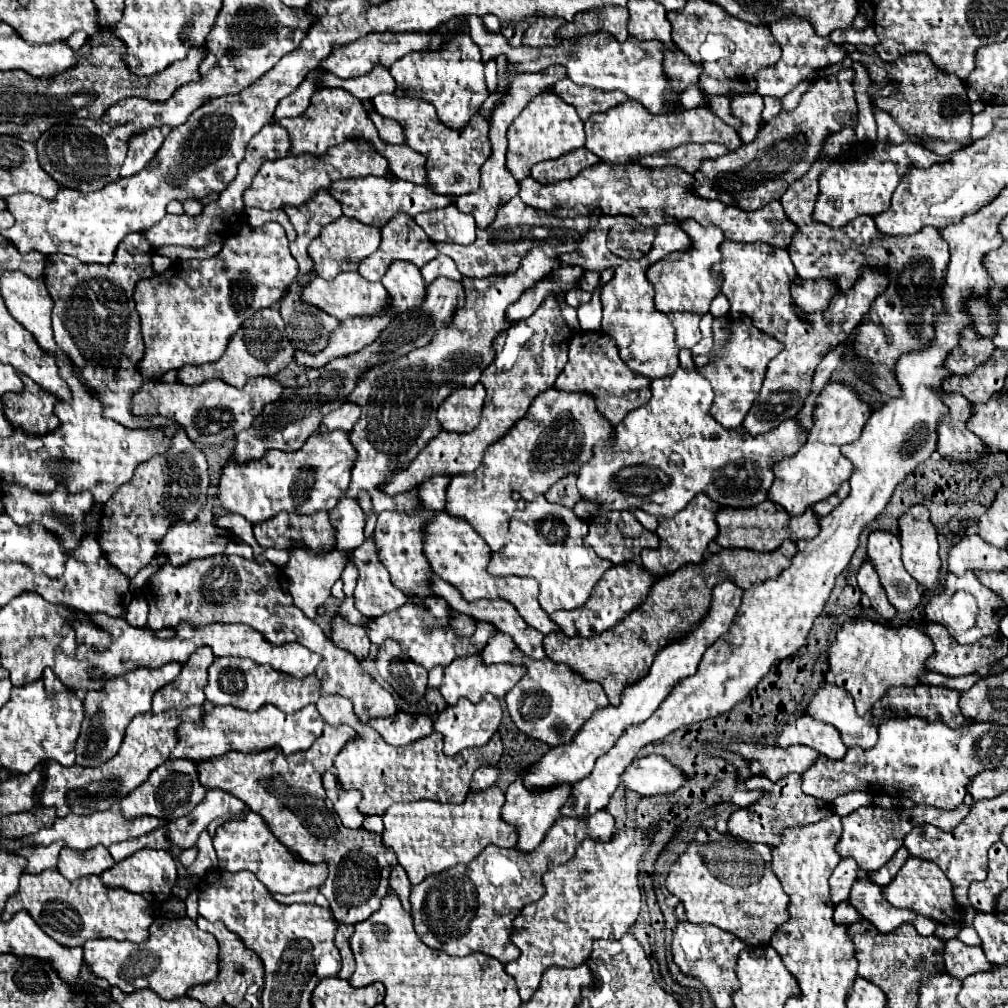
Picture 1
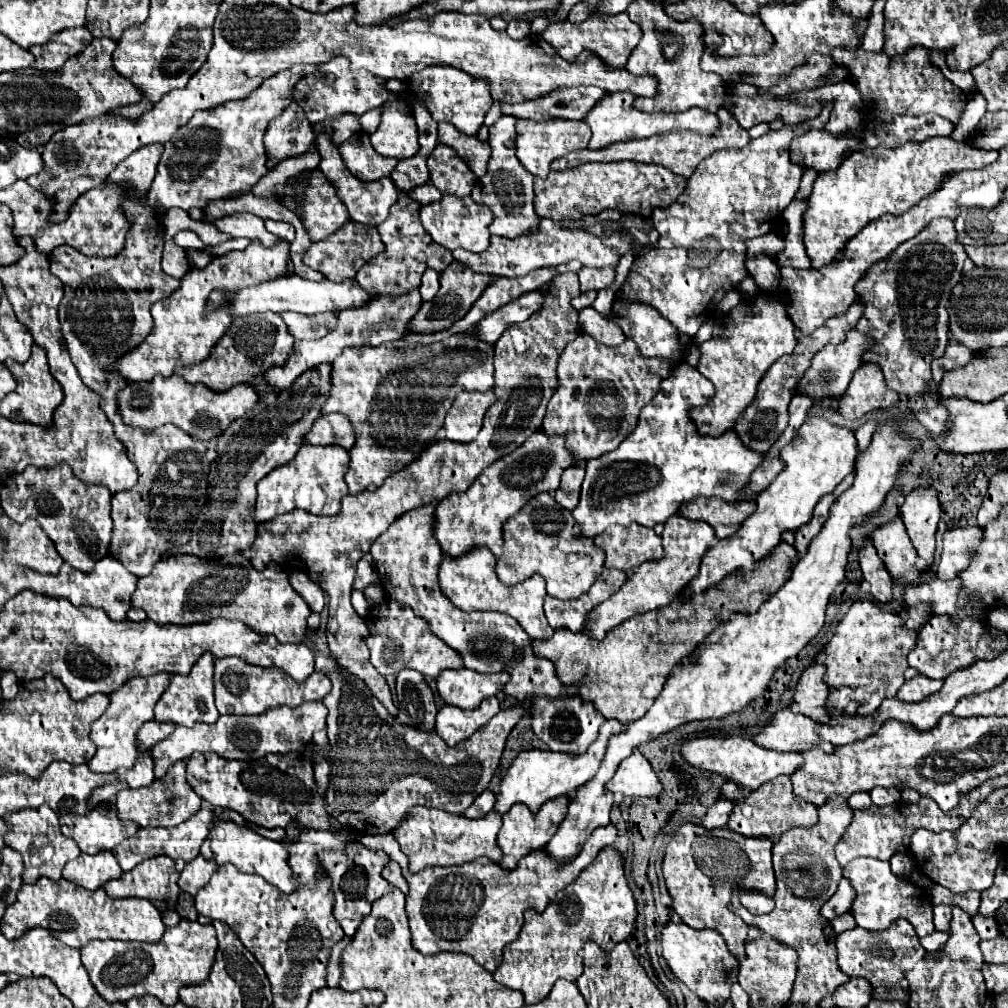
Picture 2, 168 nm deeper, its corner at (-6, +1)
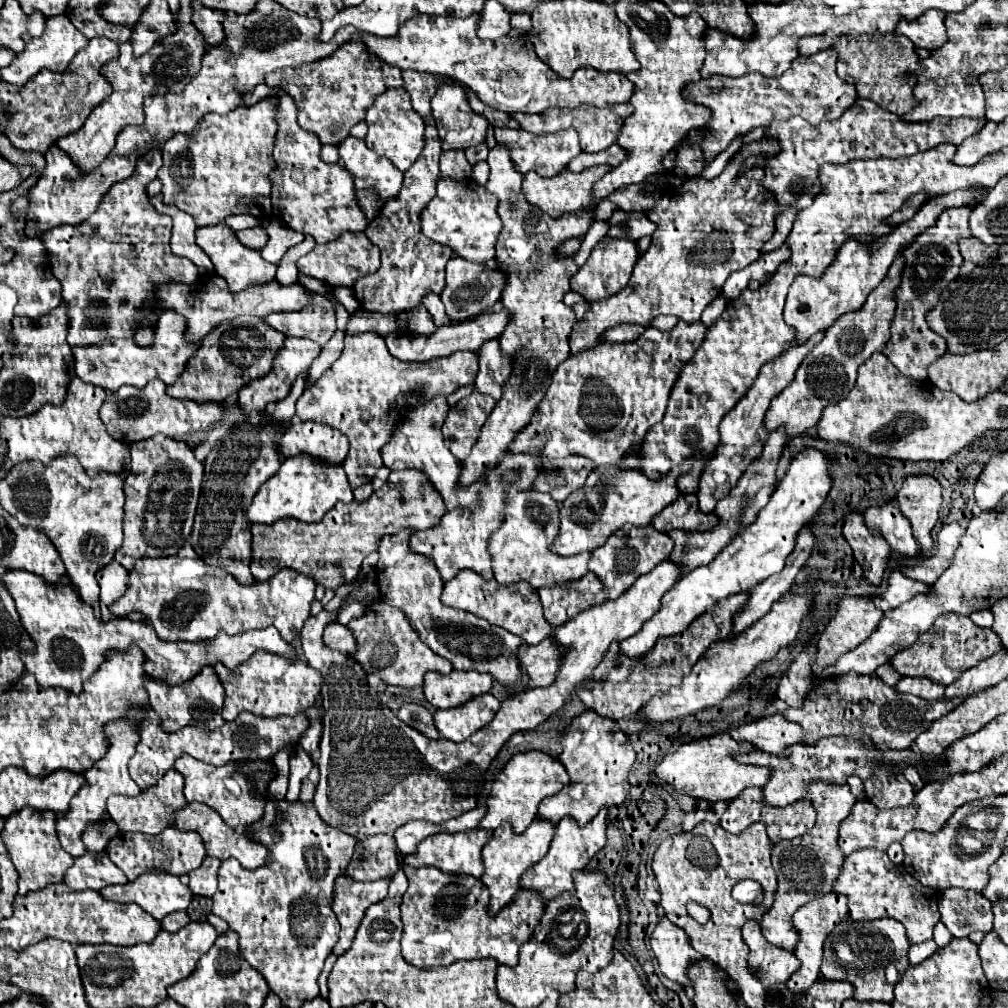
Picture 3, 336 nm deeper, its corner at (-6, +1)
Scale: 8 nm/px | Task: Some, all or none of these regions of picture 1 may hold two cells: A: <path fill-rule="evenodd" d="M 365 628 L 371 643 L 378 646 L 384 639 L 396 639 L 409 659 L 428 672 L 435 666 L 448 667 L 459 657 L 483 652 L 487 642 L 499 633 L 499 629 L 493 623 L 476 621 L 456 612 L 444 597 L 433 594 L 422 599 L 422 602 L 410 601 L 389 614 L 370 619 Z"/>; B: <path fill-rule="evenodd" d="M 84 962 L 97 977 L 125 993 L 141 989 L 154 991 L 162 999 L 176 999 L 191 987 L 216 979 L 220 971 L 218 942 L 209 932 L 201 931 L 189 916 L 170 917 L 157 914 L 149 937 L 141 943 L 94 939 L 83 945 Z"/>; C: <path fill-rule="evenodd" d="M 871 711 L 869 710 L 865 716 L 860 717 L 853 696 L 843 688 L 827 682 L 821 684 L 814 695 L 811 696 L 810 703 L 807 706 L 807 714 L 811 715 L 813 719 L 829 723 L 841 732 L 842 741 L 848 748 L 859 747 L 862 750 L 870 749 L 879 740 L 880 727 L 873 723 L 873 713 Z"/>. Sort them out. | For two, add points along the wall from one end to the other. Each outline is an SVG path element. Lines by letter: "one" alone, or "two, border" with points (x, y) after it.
A: two, border (454, 610), (451, 613), (449, 624), (458, 634), (471, 634), (476, 621)
B: one
C: one

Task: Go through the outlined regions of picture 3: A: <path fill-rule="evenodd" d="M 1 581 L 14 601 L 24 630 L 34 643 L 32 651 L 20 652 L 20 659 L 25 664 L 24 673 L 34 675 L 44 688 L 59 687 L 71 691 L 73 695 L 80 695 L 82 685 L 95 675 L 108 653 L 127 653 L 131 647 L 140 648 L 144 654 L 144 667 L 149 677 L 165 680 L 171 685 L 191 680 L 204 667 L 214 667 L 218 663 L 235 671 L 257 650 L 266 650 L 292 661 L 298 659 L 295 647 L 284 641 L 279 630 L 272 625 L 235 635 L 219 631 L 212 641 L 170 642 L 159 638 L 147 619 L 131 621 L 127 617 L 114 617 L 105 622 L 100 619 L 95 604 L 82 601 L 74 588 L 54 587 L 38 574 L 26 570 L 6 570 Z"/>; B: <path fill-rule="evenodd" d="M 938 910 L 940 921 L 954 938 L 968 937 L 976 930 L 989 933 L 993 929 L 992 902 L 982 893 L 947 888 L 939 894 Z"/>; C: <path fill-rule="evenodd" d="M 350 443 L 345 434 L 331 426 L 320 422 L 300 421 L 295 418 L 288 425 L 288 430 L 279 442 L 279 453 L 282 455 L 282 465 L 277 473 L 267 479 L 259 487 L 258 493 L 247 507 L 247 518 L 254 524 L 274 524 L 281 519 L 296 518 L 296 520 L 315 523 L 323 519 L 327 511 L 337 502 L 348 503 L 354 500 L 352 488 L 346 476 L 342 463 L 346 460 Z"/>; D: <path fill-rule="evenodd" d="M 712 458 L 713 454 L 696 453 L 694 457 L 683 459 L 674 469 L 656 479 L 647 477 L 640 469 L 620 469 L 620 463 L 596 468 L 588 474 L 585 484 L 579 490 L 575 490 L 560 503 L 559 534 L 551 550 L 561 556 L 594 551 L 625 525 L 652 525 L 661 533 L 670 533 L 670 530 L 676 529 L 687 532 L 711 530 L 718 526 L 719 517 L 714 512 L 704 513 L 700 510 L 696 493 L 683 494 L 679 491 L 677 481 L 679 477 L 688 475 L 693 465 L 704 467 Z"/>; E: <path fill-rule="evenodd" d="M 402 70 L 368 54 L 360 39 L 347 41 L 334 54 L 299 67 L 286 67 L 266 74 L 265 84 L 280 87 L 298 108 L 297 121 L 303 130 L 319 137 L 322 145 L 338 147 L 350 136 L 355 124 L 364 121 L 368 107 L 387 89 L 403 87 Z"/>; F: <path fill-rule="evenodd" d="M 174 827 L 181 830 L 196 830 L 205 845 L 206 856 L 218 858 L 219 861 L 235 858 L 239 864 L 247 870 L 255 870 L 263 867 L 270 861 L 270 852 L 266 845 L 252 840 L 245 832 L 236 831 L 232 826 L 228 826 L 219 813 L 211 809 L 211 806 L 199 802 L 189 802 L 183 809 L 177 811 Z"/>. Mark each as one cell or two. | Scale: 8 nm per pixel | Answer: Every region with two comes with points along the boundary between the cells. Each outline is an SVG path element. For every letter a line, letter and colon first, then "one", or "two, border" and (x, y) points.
A: one
B: one
C: two, border (283, 458), (305, 452), (325, 463), (341, 464)
D: two, border (682, 493), (654, 517), (651, 522), (652, 524)
E: one
F: one

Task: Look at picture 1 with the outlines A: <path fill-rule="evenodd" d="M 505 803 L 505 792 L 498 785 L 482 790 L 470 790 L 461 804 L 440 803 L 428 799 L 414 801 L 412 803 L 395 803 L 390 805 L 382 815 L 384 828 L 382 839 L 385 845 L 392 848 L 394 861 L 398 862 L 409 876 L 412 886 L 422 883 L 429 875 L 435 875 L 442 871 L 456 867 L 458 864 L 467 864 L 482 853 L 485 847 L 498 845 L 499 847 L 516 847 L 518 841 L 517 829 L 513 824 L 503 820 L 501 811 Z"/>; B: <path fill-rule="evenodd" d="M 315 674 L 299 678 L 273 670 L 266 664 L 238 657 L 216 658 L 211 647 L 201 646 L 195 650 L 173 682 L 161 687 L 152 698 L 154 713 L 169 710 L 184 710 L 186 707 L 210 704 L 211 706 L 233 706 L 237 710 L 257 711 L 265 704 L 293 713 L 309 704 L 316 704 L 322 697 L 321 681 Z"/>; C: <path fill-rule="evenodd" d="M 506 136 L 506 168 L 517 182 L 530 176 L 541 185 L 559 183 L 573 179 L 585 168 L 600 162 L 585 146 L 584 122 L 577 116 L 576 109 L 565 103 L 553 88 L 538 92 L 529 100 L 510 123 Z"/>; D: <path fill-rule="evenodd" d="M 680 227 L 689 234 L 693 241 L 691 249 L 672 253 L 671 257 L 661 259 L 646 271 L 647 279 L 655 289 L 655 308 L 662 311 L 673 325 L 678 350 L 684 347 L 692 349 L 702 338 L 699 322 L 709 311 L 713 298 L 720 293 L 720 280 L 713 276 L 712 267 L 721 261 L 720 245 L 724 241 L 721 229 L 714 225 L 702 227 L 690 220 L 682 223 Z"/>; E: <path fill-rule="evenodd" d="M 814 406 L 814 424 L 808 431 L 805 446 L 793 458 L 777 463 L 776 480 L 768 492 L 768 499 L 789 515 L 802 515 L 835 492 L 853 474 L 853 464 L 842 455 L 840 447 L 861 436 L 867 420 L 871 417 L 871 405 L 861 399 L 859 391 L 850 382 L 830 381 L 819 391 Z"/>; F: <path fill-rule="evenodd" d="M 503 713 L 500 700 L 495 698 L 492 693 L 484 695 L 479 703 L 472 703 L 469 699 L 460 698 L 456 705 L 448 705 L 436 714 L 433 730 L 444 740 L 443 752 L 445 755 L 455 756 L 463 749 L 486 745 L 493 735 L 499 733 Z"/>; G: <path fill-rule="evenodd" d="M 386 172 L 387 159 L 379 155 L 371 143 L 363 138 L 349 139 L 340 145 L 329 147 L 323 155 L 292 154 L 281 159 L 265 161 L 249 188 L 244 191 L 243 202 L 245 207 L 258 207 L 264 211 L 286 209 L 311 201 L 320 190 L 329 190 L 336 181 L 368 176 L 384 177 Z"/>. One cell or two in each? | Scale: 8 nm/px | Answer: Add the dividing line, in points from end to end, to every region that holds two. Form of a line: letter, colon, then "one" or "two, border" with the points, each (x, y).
A: one
B: two, border (216, 658), (208, 666), (207, 670), (207, 681), (203, 690), (207, 702)
C: two, border (584, 146), (569, 150), (559, 157), (537, 162), (529, 170), (530, 175)
D: one
E: one
F: one
G: one

